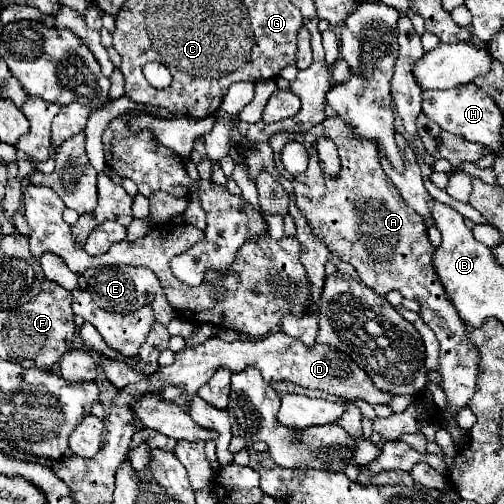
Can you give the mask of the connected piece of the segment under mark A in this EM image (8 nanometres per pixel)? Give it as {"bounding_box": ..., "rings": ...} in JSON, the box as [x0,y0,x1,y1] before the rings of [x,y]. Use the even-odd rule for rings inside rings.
{"bounding_box":[268,116,480,448],"rings":[[[340,116],[326,118],[324,122],[320,122],[320,126],[314,126],[306,134],[278,132],[268,140],[268,144],[274,150],[274,160],[278,164],[280,176],[288,178],[294,186],[296,206],[302,210],[304,218],[312,226],[312,234],[326,242],[328,250],[336,254],[342,262],[352,264],[362,282],[376,294],[386,296],[390,290],[400,290],[404,298],[416,300],[420,304],[422,320],[434,330],[440,342],[440,374],[448,402],[448,410],[442,414],[442,428],[452,436],[454,446],[458,448],[464,430],[456,424],[454,412],[462,410],[474,394],[480,354],[476,354],[476,346],[472,346],[470,338],[466,336],[456,308],[446,298],[442,282],[434,274],[434,248],[426,234],[426,222],[402,200],[396,186],[392,186],[392,180],[384,174],[380,166],[378,146],[368,142],[366,138],[356,138],[352,126],[348,126]],[[320,138],[330,138],[338,148],[340,172],[336,178],[320,170],[316,150]],[[288,142],[300,142],[302,146],[306,146],[310,162],[304,174],[292,176],[280,166],[280,152]]]}

